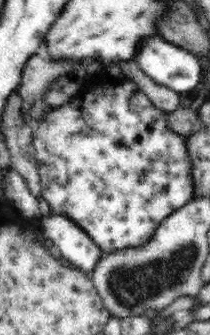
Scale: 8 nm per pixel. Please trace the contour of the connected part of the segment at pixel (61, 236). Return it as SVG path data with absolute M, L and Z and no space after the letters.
M50 211L42 213L38 219L42 225L44 237L51 238L59 248L63 257L90 276L98 263L102 250L95 241L81 228L78 223L67 215L55 214Z

